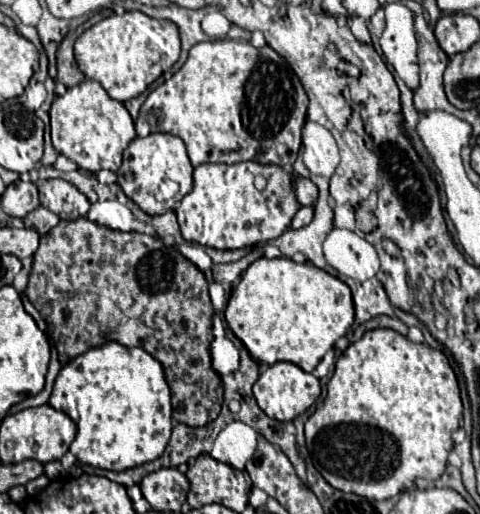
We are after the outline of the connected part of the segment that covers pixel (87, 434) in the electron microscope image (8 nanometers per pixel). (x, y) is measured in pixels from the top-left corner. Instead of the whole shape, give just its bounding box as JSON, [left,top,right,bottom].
[49,341,172,471]

